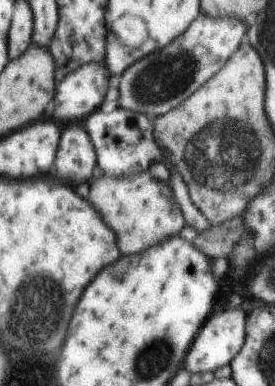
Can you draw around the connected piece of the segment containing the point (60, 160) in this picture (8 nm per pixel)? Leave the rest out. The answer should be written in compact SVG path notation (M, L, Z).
M82 122L78 124L65 124L56 159L54 162L56 175L62 181L84 183L92 177L92 169L97 167L97 157L93 143L83 128Z

